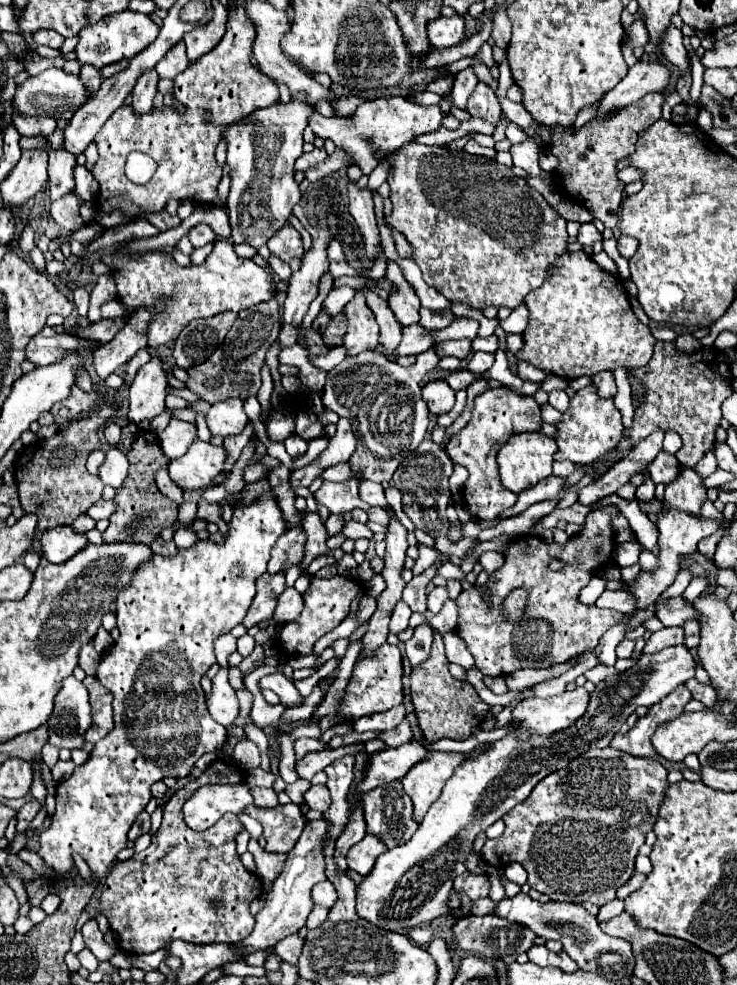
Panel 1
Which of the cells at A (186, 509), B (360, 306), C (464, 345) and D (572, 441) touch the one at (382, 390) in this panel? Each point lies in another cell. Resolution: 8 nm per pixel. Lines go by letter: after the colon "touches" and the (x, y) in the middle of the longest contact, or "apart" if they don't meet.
A: apart
B: touches (360, 352)
C: touches (436, 352)
D: apart

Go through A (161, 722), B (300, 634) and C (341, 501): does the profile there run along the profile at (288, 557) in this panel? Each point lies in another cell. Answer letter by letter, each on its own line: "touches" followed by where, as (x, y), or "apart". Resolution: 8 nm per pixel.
A: touches (271, 548)
B: apart
C: apart

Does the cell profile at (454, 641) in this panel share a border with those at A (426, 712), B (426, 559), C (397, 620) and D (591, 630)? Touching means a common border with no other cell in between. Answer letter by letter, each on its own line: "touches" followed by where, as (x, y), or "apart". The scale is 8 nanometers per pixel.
A: touches (444, 649)
B: apart
C: apart
D: touches (466, 647)

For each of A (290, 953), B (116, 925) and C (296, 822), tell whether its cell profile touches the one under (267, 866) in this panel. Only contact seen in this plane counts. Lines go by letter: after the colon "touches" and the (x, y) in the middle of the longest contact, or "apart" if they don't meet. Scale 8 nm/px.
A: apart
B: touches (259, 877)
C: touches (274, 852)

